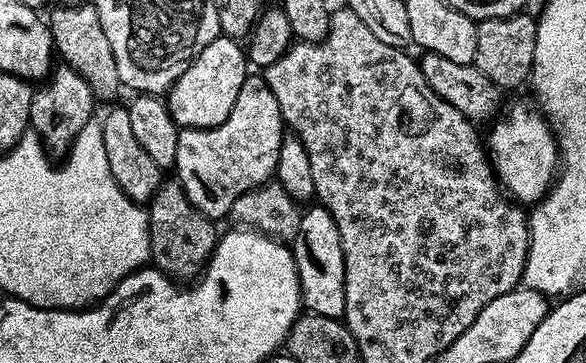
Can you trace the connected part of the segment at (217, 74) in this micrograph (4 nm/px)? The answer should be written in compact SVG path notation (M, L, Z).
M221 37L210 41L167 92L166 102L172 120L181 129L222 125L222 121L230 117L230 109L234 109L234 101L238 101L238 89L242 89L249 74L245 48L235 38Z

